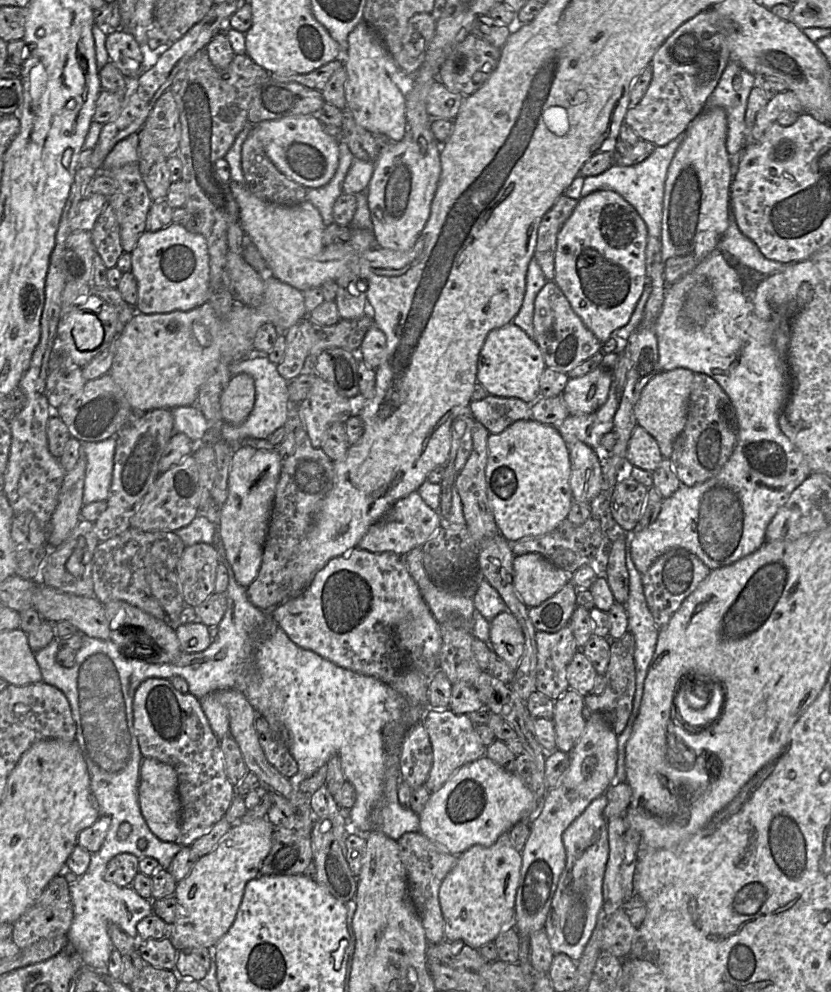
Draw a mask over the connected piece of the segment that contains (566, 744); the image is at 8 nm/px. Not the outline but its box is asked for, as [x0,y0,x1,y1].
[552,688,584,753]

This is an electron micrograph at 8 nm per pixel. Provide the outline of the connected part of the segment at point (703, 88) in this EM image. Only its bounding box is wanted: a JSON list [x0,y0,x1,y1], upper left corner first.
[624,8,733,147]

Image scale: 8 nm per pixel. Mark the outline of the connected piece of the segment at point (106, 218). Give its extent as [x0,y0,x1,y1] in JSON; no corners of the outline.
[91,204,124,269]

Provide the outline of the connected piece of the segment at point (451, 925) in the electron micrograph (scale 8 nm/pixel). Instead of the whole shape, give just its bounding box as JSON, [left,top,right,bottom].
[439,832,521,950]

